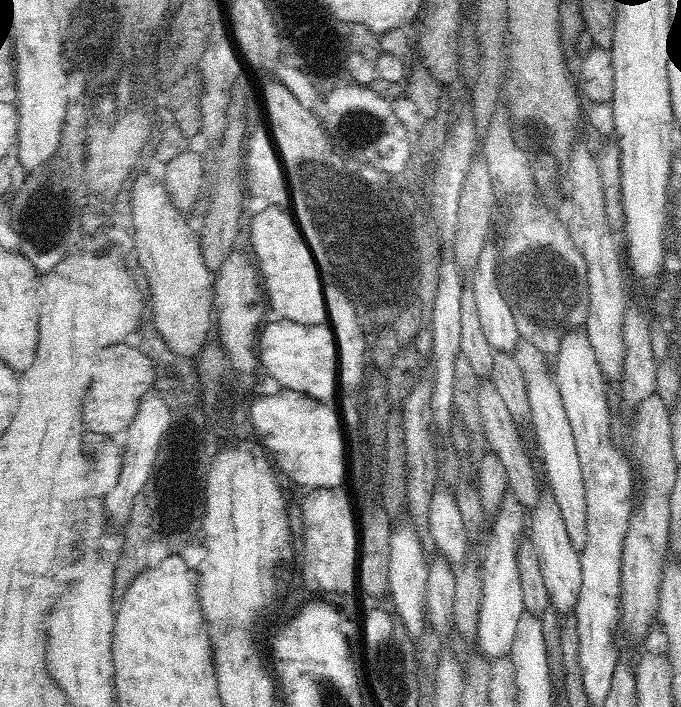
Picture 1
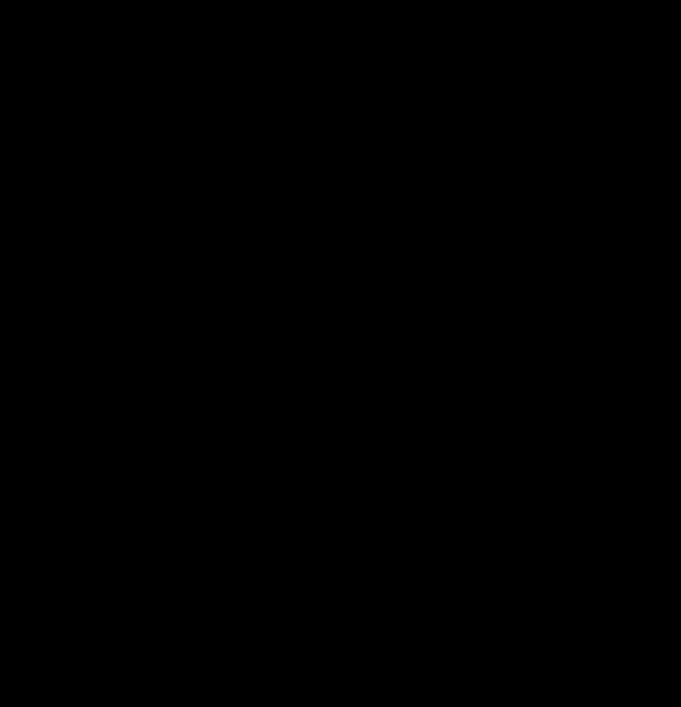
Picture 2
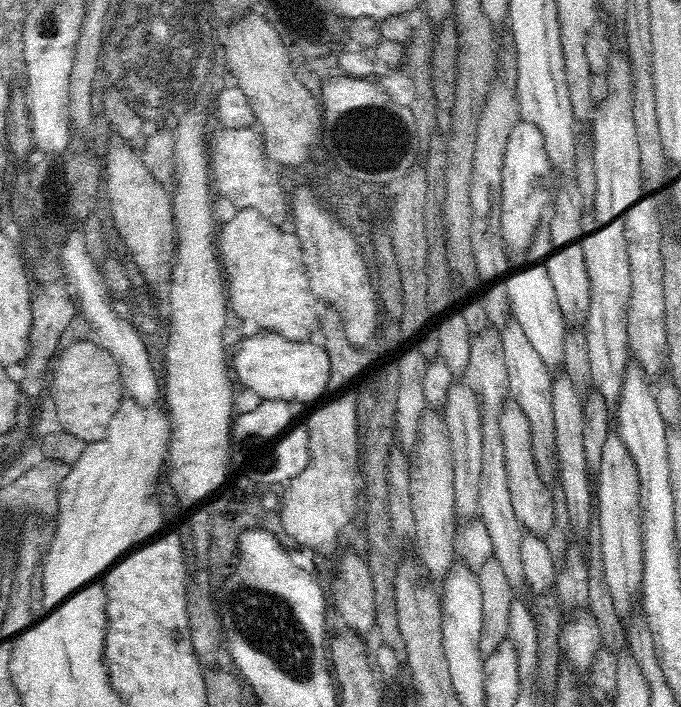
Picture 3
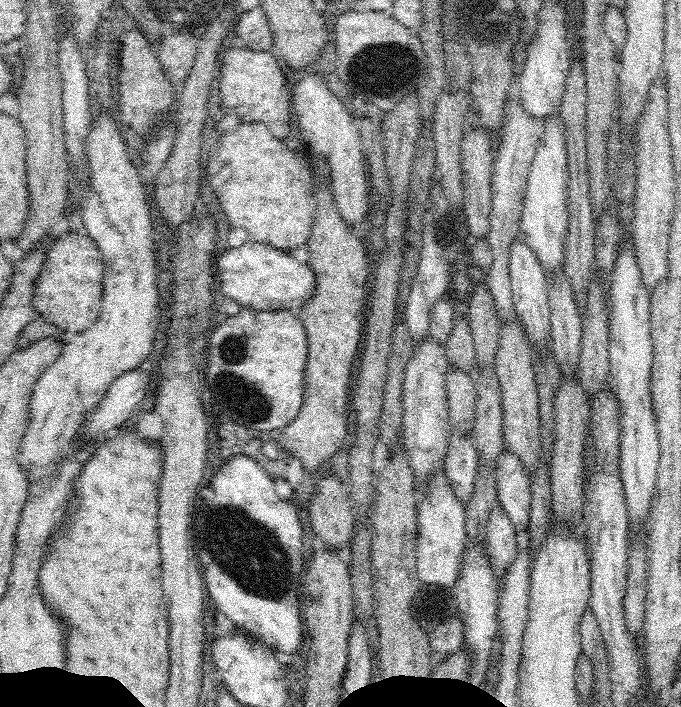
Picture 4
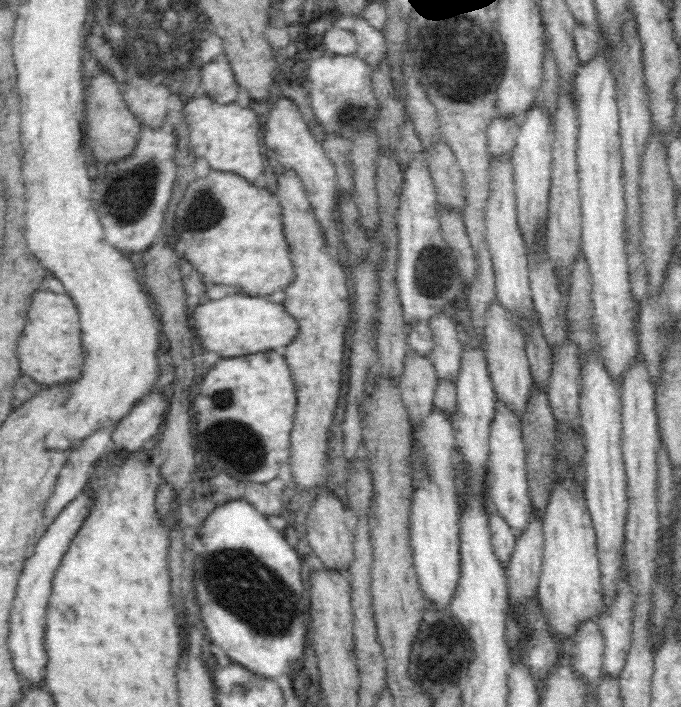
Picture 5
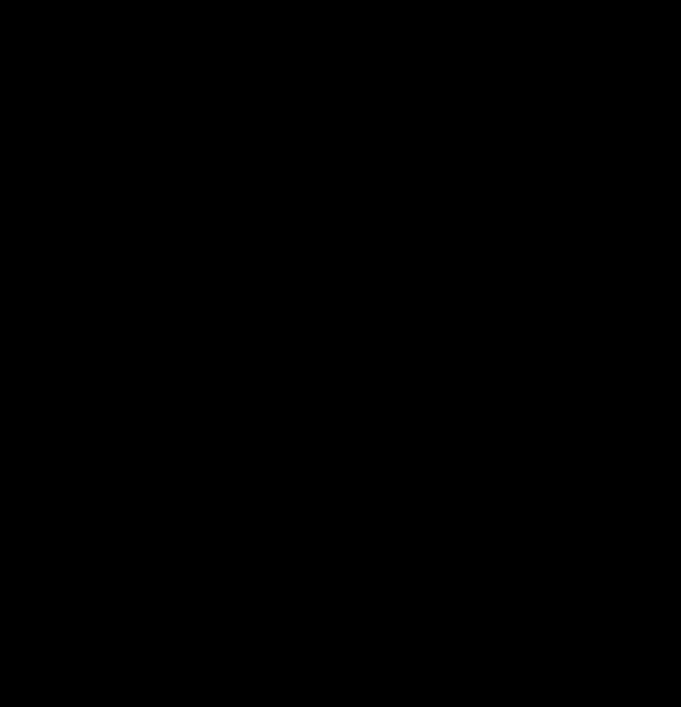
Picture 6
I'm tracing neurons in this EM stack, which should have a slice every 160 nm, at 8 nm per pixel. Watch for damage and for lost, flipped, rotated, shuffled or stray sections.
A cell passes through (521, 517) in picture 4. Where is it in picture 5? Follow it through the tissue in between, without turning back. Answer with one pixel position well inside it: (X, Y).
(509, 491)

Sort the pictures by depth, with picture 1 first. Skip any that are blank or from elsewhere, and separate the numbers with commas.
1, 3, 4, 5

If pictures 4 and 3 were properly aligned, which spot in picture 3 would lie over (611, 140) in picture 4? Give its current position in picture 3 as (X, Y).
(597, 181)

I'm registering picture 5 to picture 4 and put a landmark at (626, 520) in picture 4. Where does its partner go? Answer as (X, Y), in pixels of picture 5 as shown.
(631, 551)

